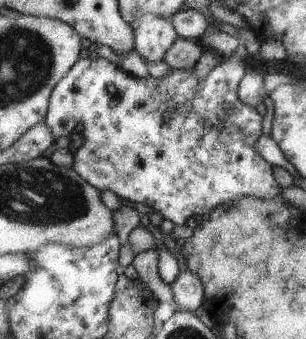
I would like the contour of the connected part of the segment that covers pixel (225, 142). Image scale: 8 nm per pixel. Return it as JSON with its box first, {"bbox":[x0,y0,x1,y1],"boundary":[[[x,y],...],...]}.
{"bbox":[45,45,282,226],"boundary":[[[239,45],[235,52],[228,57],[220,58],[219,63],[214,67],[203,80],[195,77],[193,69],[172,69],[165,77],[154,78],[149,75],[147,78],[138,78],[131,75],[123,68],[114,66],[106,59],[97,56],[81,59],[59,83],[51,94],[51,102],[48,104],[47,118],[45,124],[52,130],[55,140],[65,143],[74,132],[75,126],[83,122],[81,134],[84,136],[84,144],[74,152],[74,169],[80,173],[89,184],[101,191],[111,191],[118,194],[122,200],[146,204],[157,213],[161,213],[164,219],[169,219],[174,225],[183,226],[194,215],[205,217],[217,207],[233,203],[242,197],[253,197],[254,199],[275,199],[282,192],[280,184],[276,181],[273,165],[265,161],[259,152],[255,150],[257,139],[263,134],[261,132],[261,121],[263,117],[255,107],[241,102],[239,96],[240,80],[246,75],[247,50],[245,45]]]}

